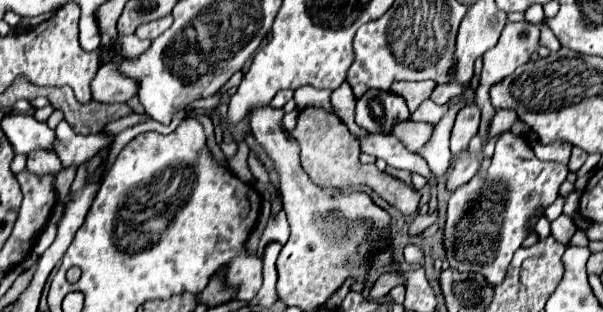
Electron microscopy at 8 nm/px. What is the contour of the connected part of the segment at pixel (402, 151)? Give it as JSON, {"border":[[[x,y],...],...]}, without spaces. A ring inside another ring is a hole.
{"border":[[[369,134],[369,136],[357,136],[361,152],[371,154],[375,158],[383,158],[387,166],[399,168],[399,170],[409,170],[425,176],[429,184],[429,214],[437,210],[437,178],[429,170],[427,162],[419,158],[417,154],[409,152],[395,136],[381,136],[381,134]]]}

